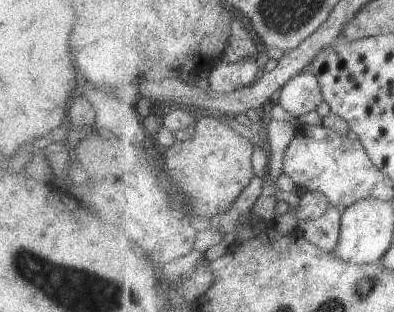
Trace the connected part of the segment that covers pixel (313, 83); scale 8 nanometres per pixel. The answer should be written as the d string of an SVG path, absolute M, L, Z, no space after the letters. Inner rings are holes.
M306 70L295 75L279 90L276 101L295 117L315 110L324 100L324 94L317 77Z

